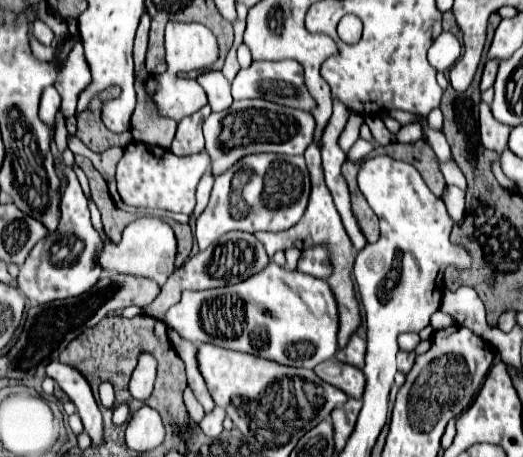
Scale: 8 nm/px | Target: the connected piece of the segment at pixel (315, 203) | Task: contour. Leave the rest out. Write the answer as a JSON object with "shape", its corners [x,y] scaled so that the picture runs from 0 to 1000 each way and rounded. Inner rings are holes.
{"shape":[[[595,313],[583,330],[583,352],[587,352],[587,370],[591,370],[591,387],[595,387],[595,431],[591,431],[591,449],[587,462],[579,470],[579,479],[537,510],[488,510],[491,523],[507,536],[511,554],[530,554],[530,545],[537,545],[537,536],[560,536],[568,545],[587,545],[587,540],[602,540],[602,536],[618,536],[625,540],[633,554],[633,580],[637,580],[637,597],[621,611],[633,628],[633,637],[641,641],[641,659],[648,672],[648,729],[644,729],[644,751],[648,759],[663,755],[663,742],[671,737],[671,729],[679,729],[679,720],[686,716],[690,698],[686,698],[686,659],[679,654],[679,637],[675,637],[675,615],[671,615],[671,584],[675,584],[675,549],[671,549],[671,527],[656,501],[652,475],[641,457],[637,431],[621,405],[618,392],[618,365],[614,365],[614,330],[602,313]]]}

